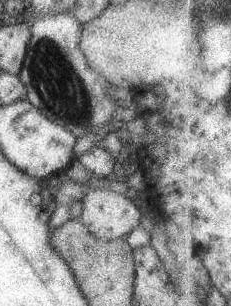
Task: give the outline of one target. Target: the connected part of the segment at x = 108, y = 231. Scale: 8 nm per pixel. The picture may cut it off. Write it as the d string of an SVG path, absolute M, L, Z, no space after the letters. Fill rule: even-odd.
M110 189L88 190L80 220L88 233L102 241L126 238L143 224L143 215L128 195Z

